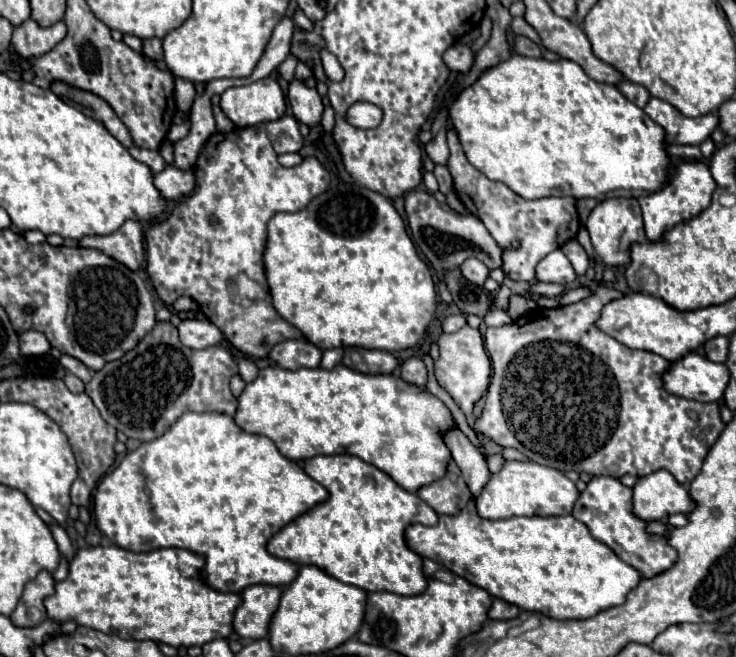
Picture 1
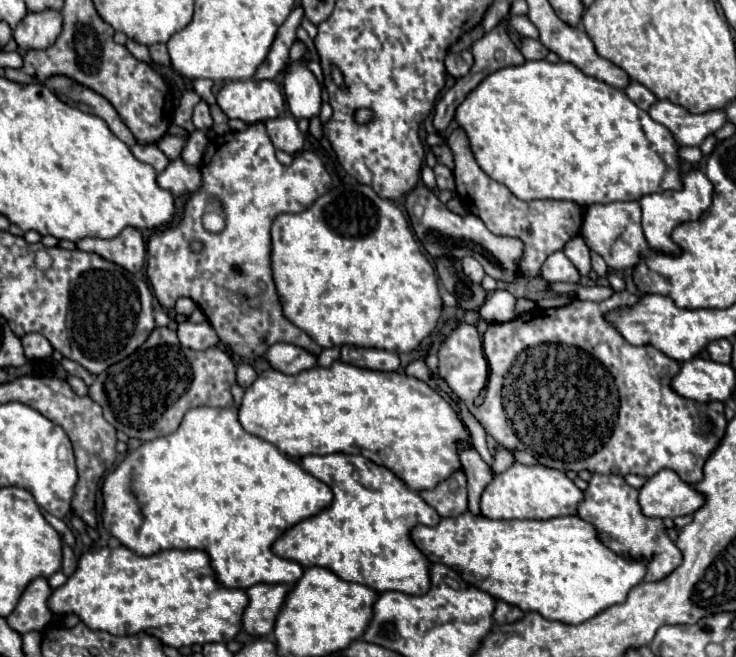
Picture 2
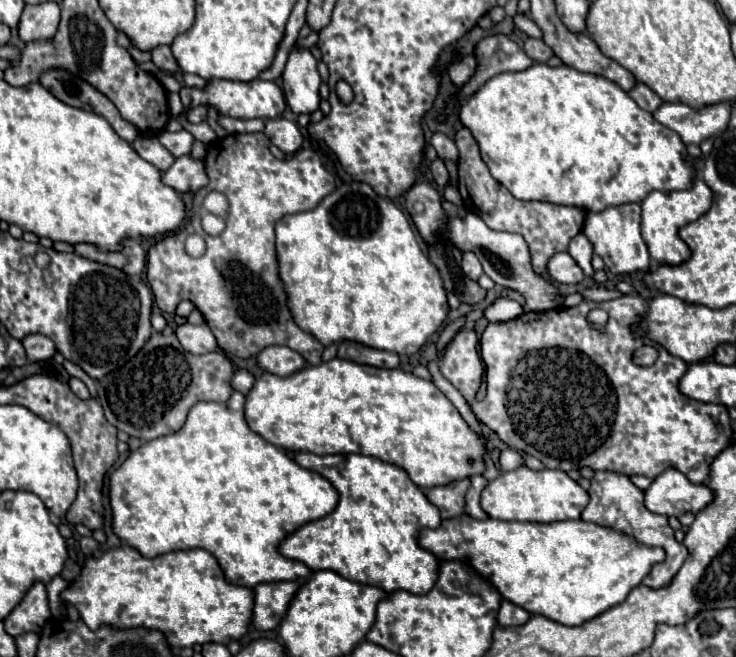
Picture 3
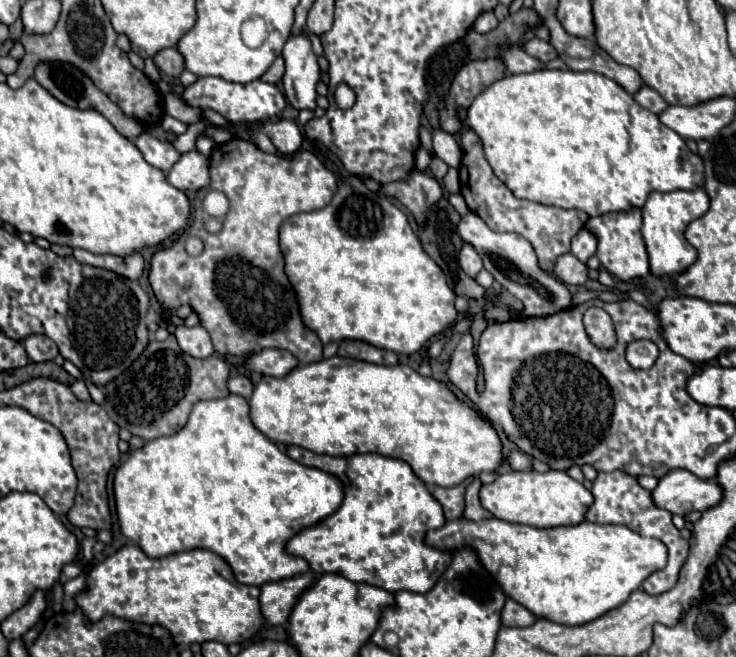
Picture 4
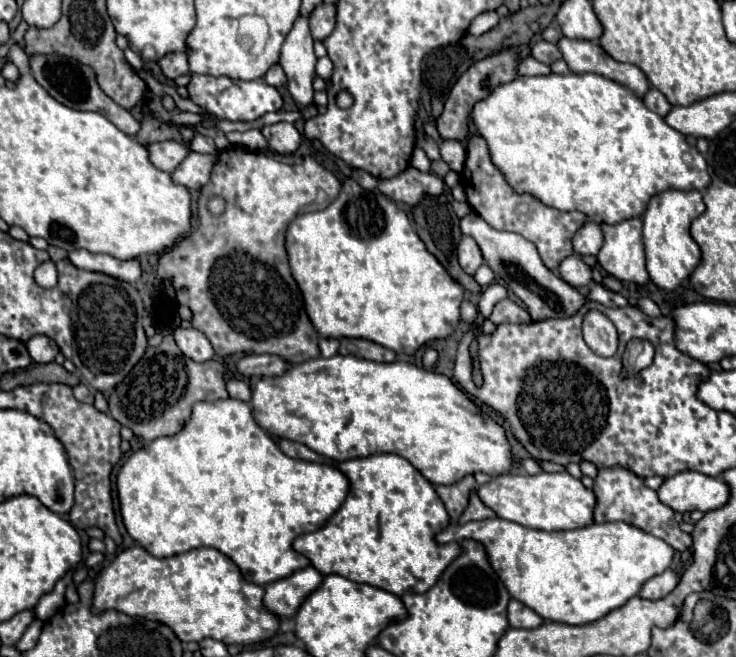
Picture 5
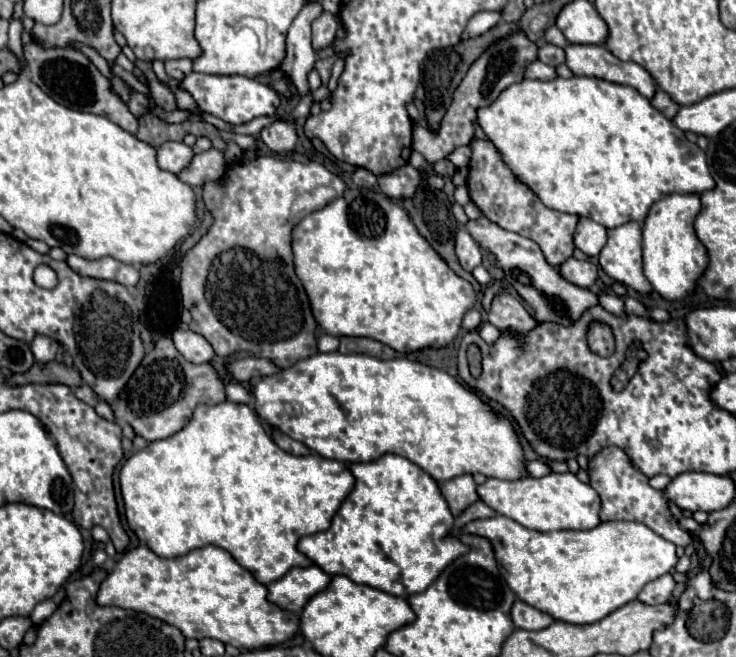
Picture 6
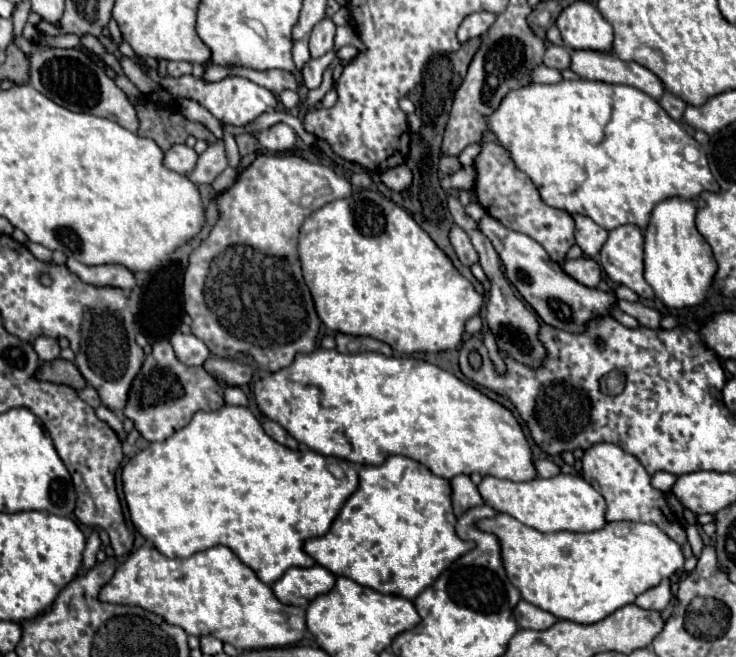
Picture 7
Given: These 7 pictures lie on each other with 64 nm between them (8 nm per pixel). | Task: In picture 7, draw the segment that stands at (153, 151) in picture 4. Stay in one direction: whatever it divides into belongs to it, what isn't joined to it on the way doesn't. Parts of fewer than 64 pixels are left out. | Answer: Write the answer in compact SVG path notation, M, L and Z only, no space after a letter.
M176 144L166 152L164 166L178 174L190 174L196 168L196 160L198 154L192 148L188 148L186 144Z

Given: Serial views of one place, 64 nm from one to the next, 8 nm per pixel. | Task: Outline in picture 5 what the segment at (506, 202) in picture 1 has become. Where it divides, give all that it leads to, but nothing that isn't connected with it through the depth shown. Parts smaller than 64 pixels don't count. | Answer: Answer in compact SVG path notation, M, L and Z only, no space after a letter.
M470 136L466 140L466 166L462 172L462 186L466 190L468 204L496 230L508 230L516 234L528 234L526 240L534 242L544 264L550 270L556 270L558 264L572 256L572 236L576 230L586 222L586 216L582 212L560 212L556 208L544 206L540 200L536 200L530 194L518 194L502 176L502 172L492 164L488 144L482 136Z

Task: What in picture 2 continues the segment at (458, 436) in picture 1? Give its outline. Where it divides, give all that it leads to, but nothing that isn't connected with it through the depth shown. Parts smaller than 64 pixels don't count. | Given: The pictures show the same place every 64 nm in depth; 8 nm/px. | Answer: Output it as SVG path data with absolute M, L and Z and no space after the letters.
M474 448L462 450L460 462L462 462L462 466L466 470L466 478L468 478L468 510L478 516L480 514L480 494L490 484L492 472L488 470L488 466L484 464L484 460L480 458L480 454Z

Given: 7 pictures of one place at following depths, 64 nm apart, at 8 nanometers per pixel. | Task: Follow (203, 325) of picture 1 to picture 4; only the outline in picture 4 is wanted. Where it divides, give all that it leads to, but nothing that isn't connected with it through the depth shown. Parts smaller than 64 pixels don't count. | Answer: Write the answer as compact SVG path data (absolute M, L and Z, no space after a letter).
M178 326L174 332L182 352L204 360L208 356L214 354L214 346L210 340L210 334L202 328L202 326L194 326L194 328L186 328L186 326Z

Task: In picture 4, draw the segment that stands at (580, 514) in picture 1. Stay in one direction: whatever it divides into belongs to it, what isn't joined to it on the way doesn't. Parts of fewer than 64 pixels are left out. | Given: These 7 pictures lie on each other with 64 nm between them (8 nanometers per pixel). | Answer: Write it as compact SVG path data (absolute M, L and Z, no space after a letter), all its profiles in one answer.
M622 470L616 472L598 472L598 478L594 480L592 486L592 494L594 494L594 504L590 506L586 520L588 522L596 522L596 524L624 524L630 530L638 532L644 538L656 538L660 542L664 542L668 546L668 566L664 570L658 570L654 574L650 574L644 584L642 590L646 594L662 594L668 592L670 588L674 588L676 580L678 580L678 572L684 564L684 560L688 558L688 540L684 540L678 532L678 528L672 524L672 514L664 508L656 508L654 500L652 500L652 492L644 490L638 480Z

